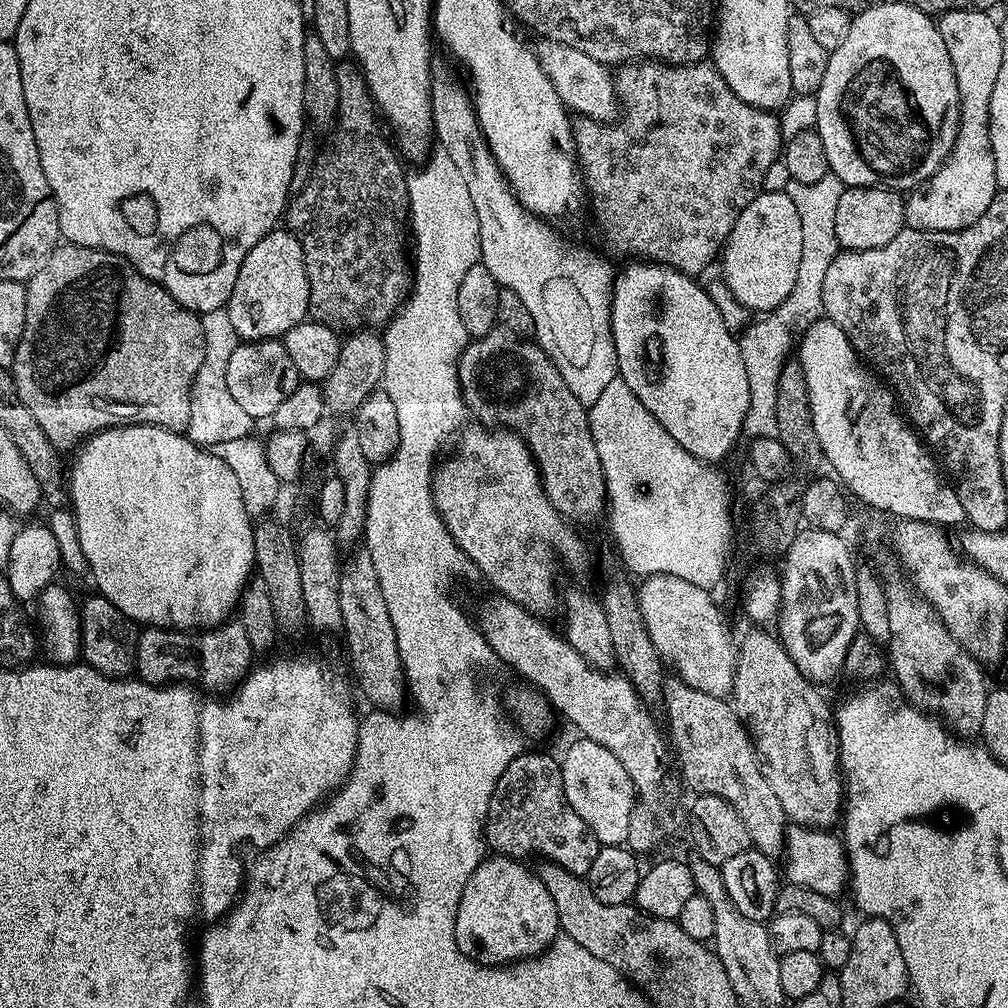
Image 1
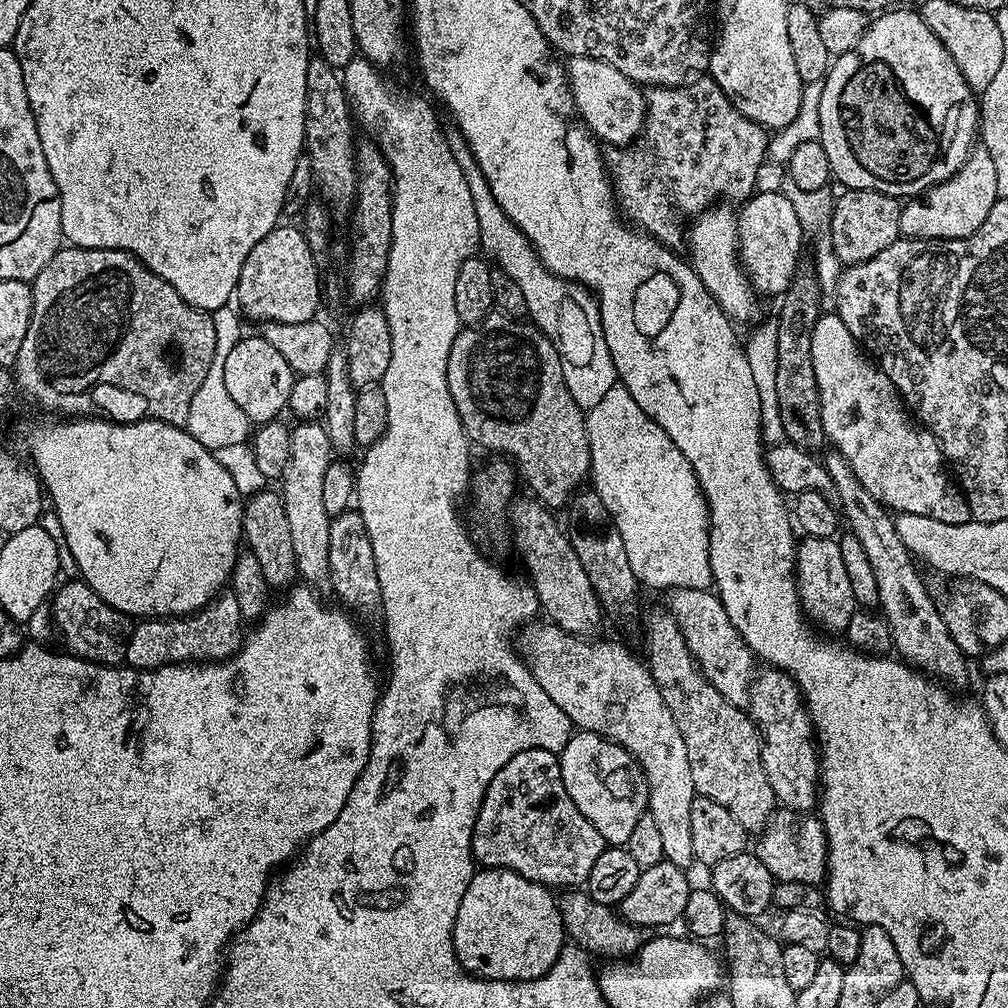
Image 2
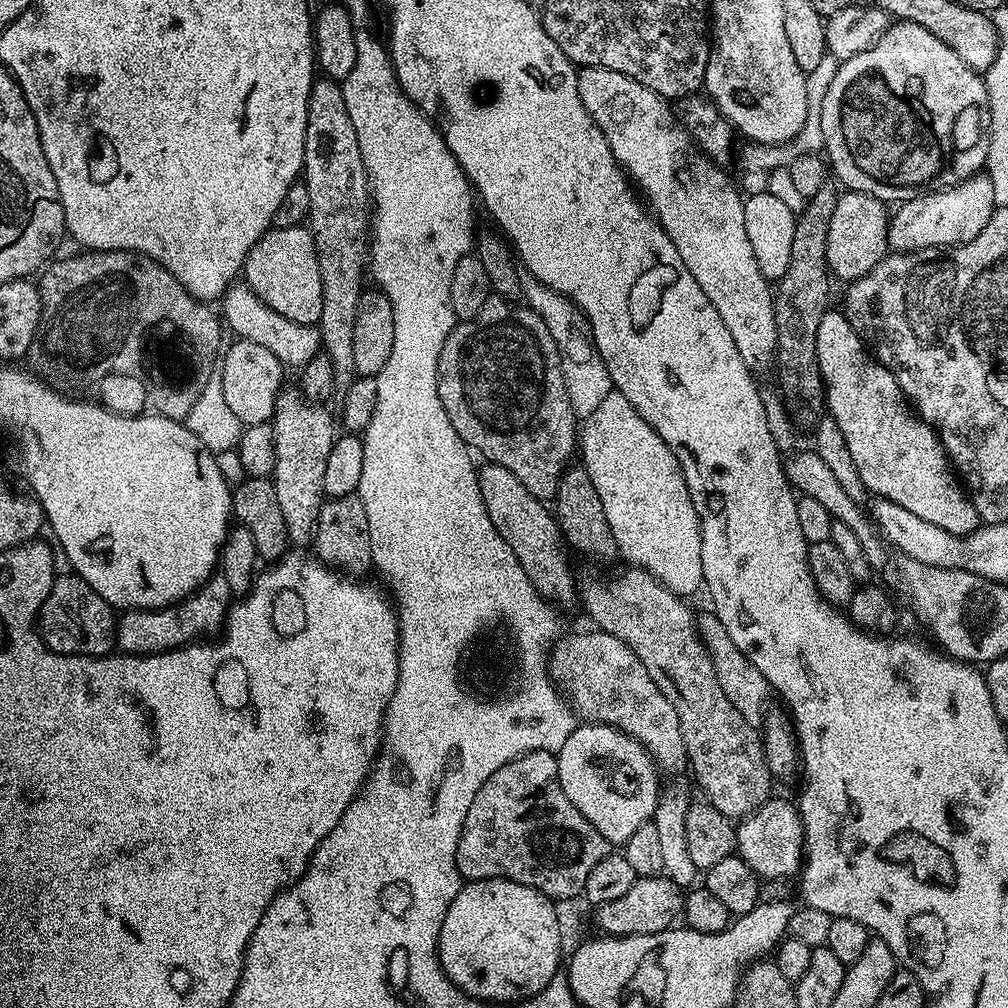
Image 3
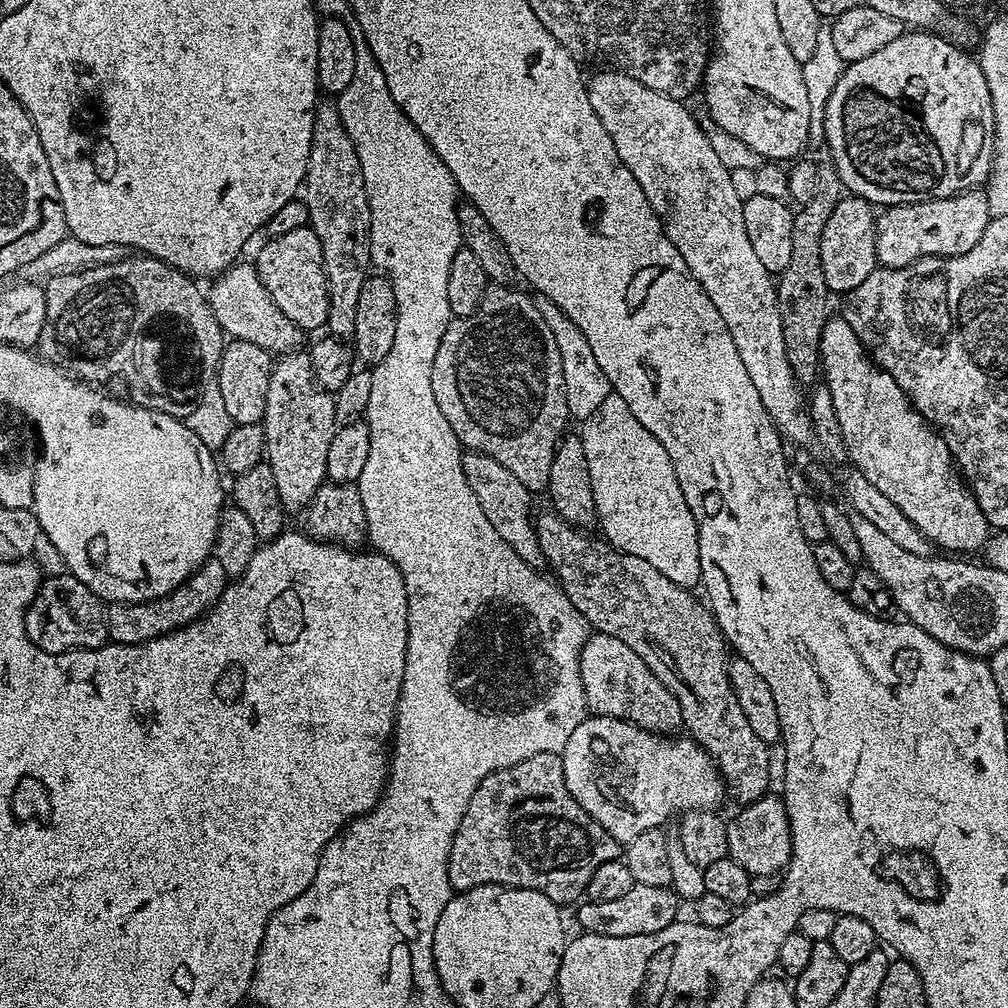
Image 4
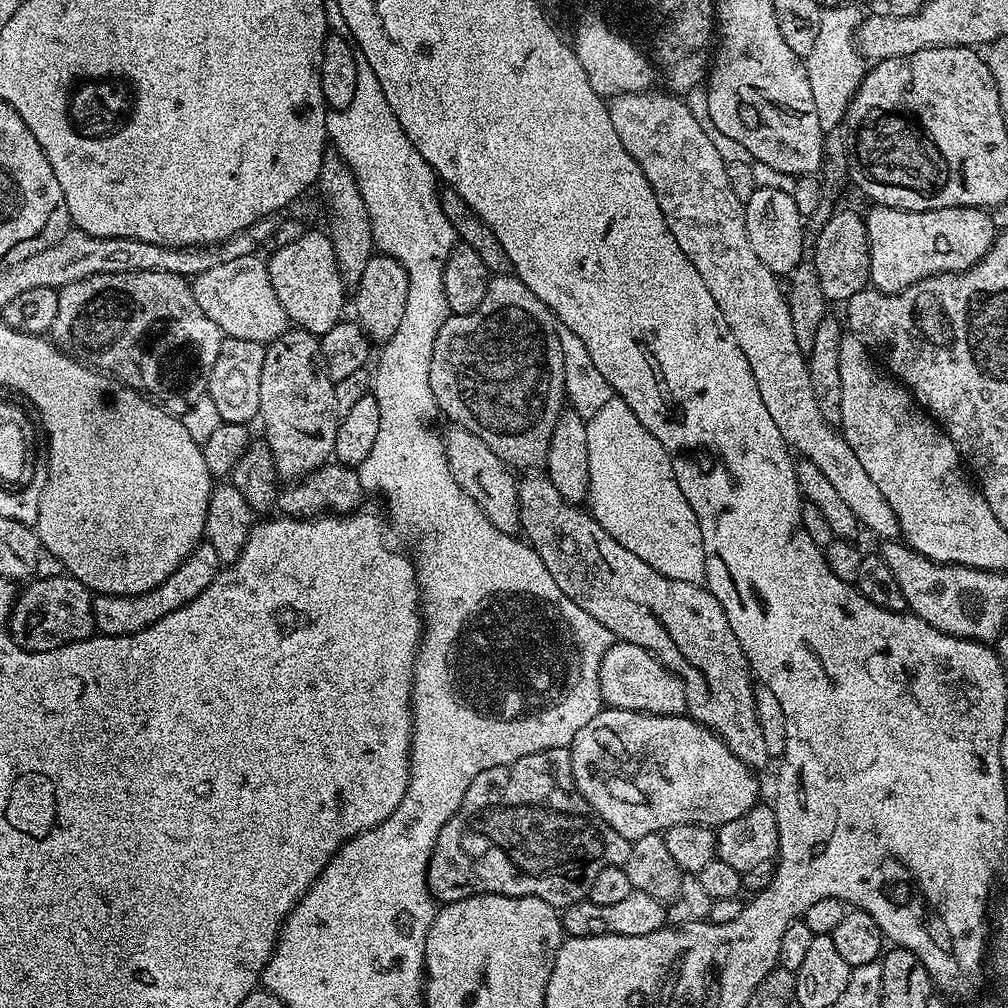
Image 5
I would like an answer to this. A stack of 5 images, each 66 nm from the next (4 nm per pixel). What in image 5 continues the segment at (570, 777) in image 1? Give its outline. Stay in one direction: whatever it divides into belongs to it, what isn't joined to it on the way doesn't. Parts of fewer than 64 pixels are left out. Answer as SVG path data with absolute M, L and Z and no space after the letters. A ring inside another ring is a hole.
M604 706L574 734L570 751L576 789L629 842L646 834L663 834L670 826L679 824L707 824L715 830L726 822L734 822L734 818L742 818L761 799L757 773L742 763L722 738L687 714L659 716Z

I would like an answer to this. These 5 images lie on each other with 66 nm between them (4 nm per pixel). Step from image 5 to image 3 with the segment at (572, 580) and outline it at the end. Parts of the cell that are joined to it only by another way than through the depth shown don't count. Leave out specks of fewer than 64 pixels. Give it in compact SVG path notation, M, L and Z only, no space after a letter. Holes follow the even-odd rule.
M623 566L617 572L612 572L609 576L588 576L585 580L581 579L578 584L578 600L584 603L584 608L588 611L588 616L593 620L595 627L606 634L614 634L618 639L624 640L626 646L630 646L630 650L634 650L634 654L638 654L638 662L642 662L642 666L646 666L646 671L650 673L650 678L654 678L654 682L658 682L658 690L662 690L662 694L666 694L666 698L670 698L670 702L674 706L675 712L678 714L678 726L682 726L682 742L686 746L686 754L688 755L688 764L690 772L696 775L696 780L700 783L700 788L704 791L703 799L714 805L718 810L722 810L722 814L726 814L729 820L739 822L745 816L749 816L754 810L758 810L758 806L762 806L773 795L772 783L774 777L767 766L767 758L764 756L764 742L761 733L754 726L750 726L750 722L746 722L746 718L742 718L742 714L738 714L738 710L734 710L734 702L730 702L730 698L726 698L726 690L722 690L720 679L716 676L716 667L712 661L712 656L708 652L707 646L700 639L700 629L698 627L697 613L692 613L688 609L688 604L683 595L677 594L671 588L667 588L665 584L660 582L656 576L652 576L644 568L635 566Z

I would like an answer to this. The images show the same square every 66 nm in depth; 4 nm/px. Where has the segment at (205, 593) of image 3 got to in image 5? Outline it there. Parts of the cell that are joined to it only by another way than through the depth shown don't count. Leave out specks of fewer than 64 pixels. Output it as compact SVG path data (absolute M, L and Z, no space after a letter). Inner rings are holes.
M201 542L182 562L182 566L178 566L178 570L174 570L174 574L170 574L170 578L166 578L166 582L154 586L154 590L137 596L93 595L92 609L94 610L96 632L102 636L133 636L135 632L146 630L146 626L158 622L158 618L166 618L166 614L170 614L183 604L188 604L199 592L206 590L206 586L210 586L210 582L214 582L221 567L214 546Z

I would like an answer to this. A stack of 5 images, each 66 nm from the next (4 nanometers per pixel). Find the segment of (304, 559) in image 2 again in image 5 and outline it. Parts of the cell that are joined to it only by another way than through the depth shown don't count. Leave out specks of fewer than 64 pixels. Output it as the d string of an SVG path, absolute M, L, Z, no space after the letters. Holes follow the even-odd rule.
M295 326L289 327L267 345L262 358L262 390L260 391L259 423L264 423L263 439L270 446L270 454L274 454L274 466L281 477L299 478L318 470L333 459L334 438L338 413L334 402L336 385L328 377L324 368L324 359L320 349L320 341L311 332Z

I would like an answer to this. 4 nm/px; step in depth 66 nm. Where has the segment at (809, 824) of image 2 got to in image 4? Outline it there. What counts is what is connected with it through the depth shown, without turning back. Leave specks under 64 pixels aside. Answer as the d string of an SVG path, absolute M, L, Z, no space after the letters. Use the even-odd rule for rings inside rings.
M765 794L754 803L743 805L739 809L740 813L733 820L727 821L727 859L738 862L738 866L742 866L742 870L752 876L780 872L787 868L788 859L792 857L792 839L786 806L779 795L772 795Z

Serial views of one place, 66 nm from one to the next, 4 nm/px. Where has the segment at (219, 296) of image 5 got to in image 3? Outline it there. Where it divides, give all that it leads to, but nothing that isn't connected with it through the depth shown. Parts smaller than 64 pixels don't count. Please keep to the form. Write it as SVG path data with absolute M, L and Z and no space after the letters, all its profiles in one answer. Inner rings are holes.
M247 283L233 284L224 293L223 304L223 321L227 327L229 324L236 331L235 335L239 339L258 342L258 346L266 346L266 350L270 350L270 354L274 354L274 358L278 358L281 364L289 369L303 369L304 365L310 362L310 358L321 355L320 329L317 325L299 324L298 322L290 322L290 318L282 318L282 314L278 314L278 310L270 310L270 306L263 304Z

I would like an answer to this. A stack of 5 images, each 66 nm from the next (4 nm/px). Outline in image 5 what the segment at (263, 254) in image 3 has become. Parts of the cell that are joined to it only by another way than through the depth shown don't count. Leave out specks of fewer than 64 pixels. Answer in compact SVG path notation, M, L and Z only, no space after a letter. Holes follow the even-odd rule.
M305 231L302 238L290 242L290 246L275 249L271 255L272 257L267 257L266 260L270 286L274 286L274 294L278 294L282 310L286 310L289 321L295 327L303 328L319 338L326 334L326 330L340 323L345 315L346 285L336 261L332 242L323 231Z

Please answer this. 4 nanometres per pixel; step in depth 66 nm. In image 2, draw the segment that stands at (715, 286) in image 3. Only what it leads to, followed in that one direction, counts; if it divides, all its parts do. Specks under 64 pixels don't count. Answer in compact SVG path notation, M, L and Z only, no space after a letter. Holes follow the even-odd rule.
M589 56L567 57L566 71L579 119L597 141L608 146L631 144L644 126L646 96L641 85L626 78L622 70ZM716 206L691 221L686 232L687 259L692 269L698 274L702 286L710 290L710 294L718 302L718 306L727 314L729 320L743 326L756 312L758 293L748 277L744 275L744 267L740 265L740 239L736 222L738 219L731 207Z

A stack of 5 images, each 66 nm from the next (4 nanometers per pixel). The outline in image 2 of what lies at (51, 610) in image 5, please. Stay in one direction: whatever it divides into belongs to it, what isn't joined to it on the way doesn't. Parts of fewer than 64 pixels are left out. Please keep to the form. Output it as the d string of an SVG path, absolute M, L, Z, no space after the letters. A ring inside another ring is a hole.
M79 578L65 579L55 589L50 607L55 627L59 635L60 632L64 635L63 647L71 655L109 666L120 666L125 663L124 655L134 627L133 621L106 603L89 584Z

